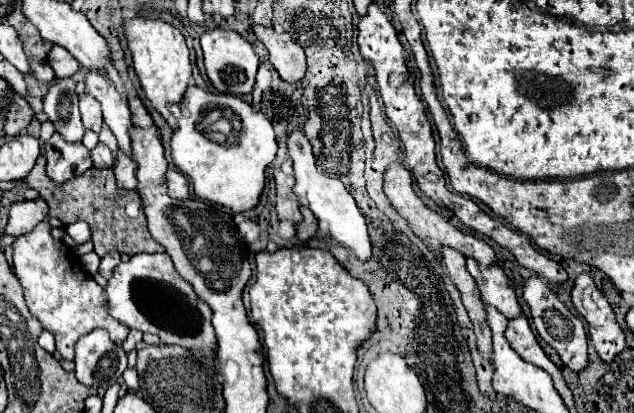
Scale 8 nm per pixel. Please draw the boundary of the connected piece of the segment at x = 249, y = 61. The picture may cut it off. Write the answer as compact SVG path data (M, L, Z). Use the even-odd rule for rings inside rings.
M214 28L202 34L200 38L202 50L204 50L204 64L206 64L206 74L210 78L210 82L214 84L214 88L218 92L224 94L250 94L254 88L254 76L258 70L258 56L252 48L252 44L242 38L238 32L234 30L224 30L224 28Z

